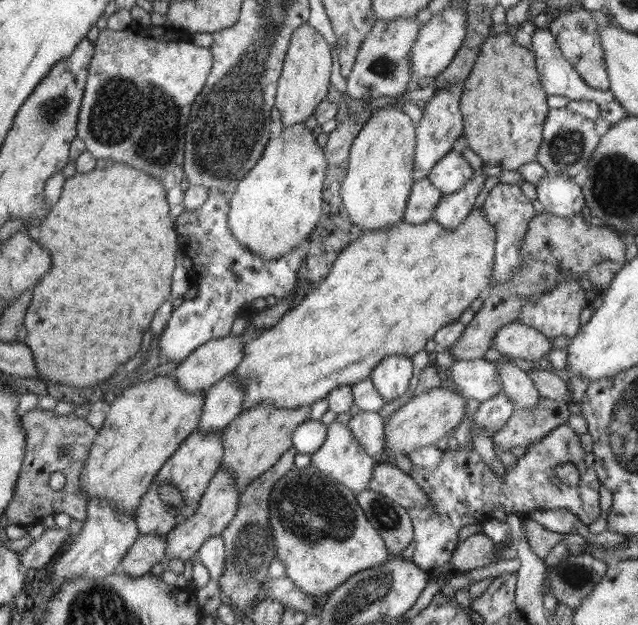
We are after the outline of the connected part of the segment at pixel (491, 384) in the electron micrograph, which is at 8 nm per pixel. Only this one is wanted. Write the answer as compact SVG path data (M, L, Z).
M484 359L457 360L450 368L451 379L464 398L482 403L502 393L496 365Z

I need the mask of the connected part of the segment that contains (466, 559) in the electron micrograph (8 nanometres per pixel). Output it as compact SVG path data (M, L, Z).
M475 533L459 543L451 556L450 564L461 573L474 568L487 566L492 561L496 562L495 554L498 545L484 533Z

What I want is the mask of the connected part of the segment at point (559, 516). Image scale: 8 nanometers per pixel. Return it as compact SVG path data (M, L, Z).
M565 509L536 510L534 513L530 513L528 518L544 525L544 528L547 528L550 532L576 533L584 538L586 538L586 534L592 534L588 525Z

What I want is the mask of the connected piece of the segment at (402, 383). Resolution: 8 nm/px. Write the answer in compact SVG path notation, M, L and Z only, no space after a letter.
M386 355L371 371L369 380L372 380L376 392L384 398L384 404L389 402L399 403L404 401L409 392L410 379L413 377L413 362L411 358L402 355Z

